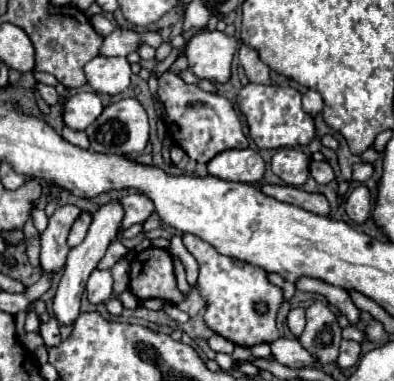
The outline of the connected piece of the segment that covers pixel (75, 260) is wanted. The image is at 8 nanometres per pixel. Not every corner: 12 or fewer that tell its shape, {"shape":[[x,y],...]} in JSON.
{"shape":[[119,197],[93,213],[83,243],[67,257],[53,301],[69,325],[79,315],[85,283],[125,215]]}

